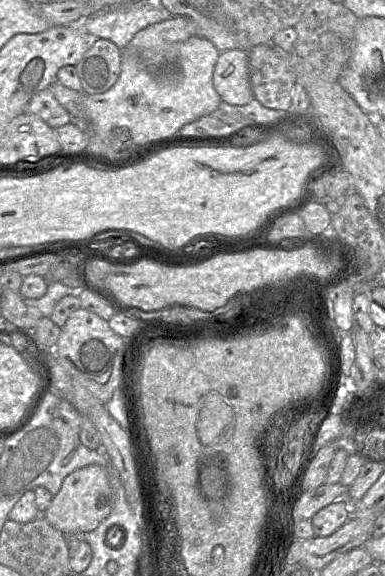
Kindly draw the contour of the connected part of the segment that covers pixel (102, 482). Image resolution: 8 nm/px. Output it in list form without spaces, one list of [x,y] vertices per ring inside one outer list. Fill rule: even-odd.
[[[92,464],[73,471],[63,480],[60,490],[41,516],[63,534],[85,533],[96,529],[110,515],[113,505],[114,492],[106,469]]]

